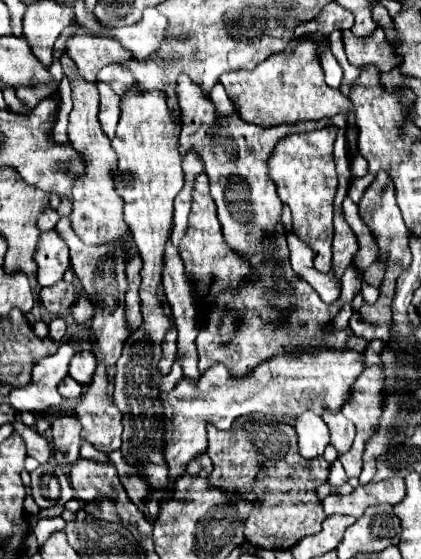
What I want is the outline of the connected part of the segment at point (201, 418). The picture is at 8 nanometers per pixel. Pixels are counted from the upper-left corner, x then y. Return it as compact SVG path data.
M311 349L293 353L279 353L251 373L233 377L223 363L211 365L197 381L183 377L177 387L169 393L162 393L163 420L165 422L165 459L169 463L169 481L175 481L185 473L187 463L205 453L207 431L205 425L213 423L217 429L229 429L233 419L249 413L297 417L305 411L321 415L327 407L339 411L347 391L355 381L355 375L363 371L363 361L357 351L333 351L333 349Z

